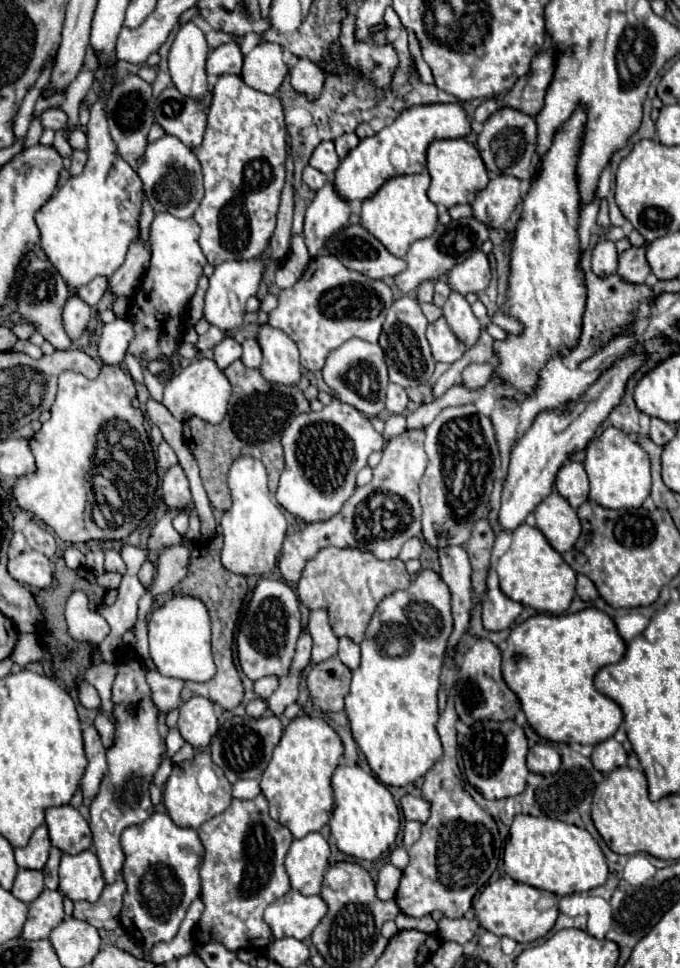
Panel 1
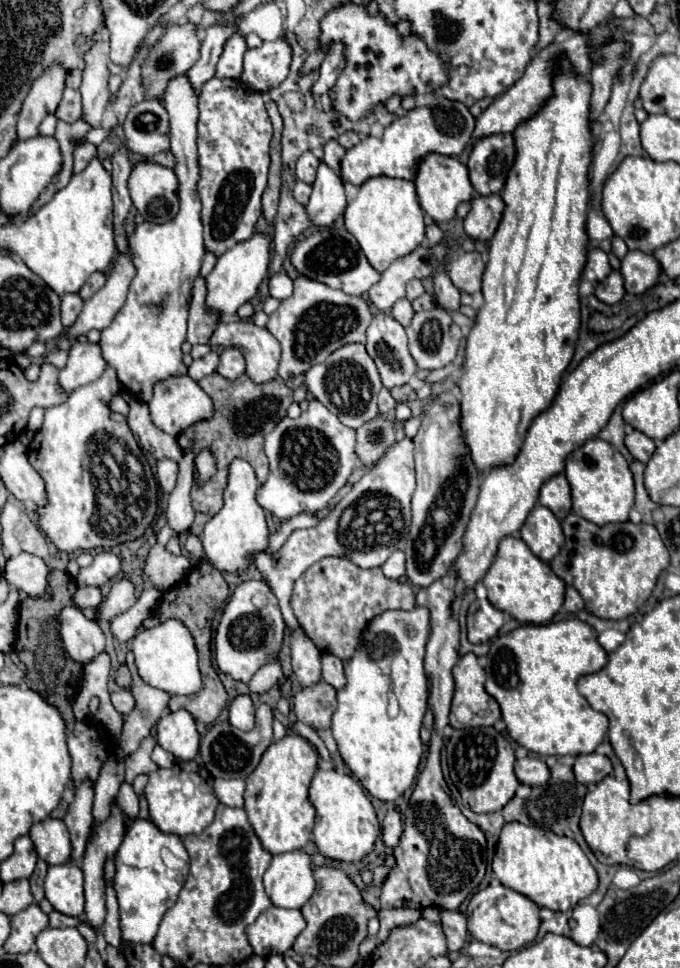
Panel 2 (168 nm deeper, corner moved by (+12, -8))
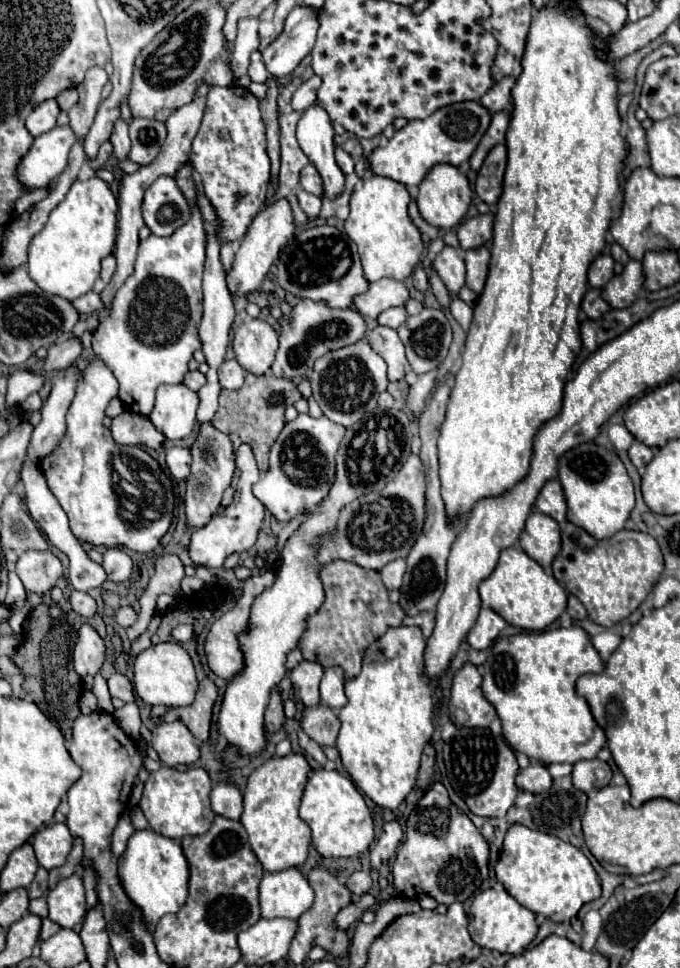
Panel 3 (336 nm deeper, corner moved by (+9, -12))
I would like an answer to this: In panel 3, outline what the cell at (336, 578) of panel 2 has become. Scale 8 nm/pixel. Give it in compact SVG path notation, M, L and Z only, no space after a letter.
M333 560L321 568L321 580L327 598L319 612L309 618L309 626L299 640L299 650L305 660L315 660L325 670L331 666L341 666L347 680L351 680L361 672L367 646L383 636L387 628L401 626L405 612L399 604L389 602L387 588L375 570L365 570L345 560Z

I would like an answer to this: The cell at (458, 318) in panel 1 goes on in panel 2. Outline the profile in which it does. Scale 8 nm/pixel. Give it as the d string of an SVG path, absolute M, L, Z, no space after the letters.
M438 272L434 276L434 294L436 294L436 302L442 310L454 312L460 308L460 292L454 288L454 284L450 282L450 278L444 272Z

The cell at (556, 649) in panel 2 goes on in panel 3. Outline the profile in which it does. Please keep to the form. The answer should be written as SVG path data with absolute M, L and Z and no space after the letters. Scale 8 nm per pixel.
M571 626L499 638L491 646L491 654L483 668L483 694L495 706L503 726L503 736L515 752L523 752L527 754L527 758L541 760L547 766L553 762L575 764L585 758L595 758L597 752L603 748L605 732L593 720L587 702L575 692L575 682L579 676L597 674L603 670L603 662L583 628Z

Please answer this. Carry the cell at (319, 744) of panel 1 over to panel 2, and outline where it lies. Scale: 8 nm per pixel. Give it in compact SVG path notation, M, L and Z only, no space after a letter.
M286 734L282 740L276 740L266 748L258 768L246 778L244 810L262 846L270 854L300 850L308 844L316 816L316 810L308 798L308 788L316 770L316 748L298 734Z

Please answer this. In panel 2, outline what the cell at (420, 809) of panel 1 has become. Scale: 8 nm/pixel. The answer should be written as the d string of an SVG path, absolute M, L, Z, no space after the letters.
M388 806L388 814L384 818L384 828L382 828L382 840L388 848L394 848L398 844L400 834L402 834L402 818L394 806Z

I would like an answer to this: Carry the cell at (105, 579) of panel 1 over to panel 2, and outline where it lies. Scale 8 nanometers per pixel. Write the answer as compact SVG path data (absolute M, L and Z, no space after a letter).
M80 586L74 594L74 602L78 608L96 608L102 602L102 592L96 586Z

